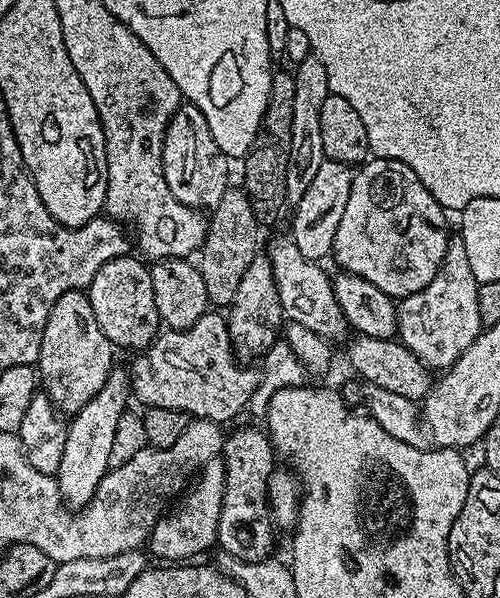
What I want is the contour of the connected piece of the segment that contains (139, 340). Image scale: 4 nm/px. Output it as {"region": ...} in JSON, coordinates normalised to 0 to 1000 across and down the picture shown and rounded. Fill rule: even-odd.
{"region":[[[264,430],[230,431],[204,441],[172,490],[188,515],[188,528],[196,528],[196,542],[226,580],[250,579],[262,589],[280,589],[304,577],[324,540],[316,515],[310,513],[298,446],[278,430]]]}

